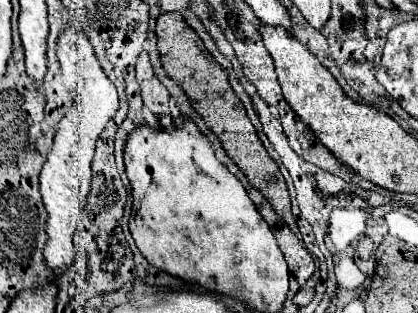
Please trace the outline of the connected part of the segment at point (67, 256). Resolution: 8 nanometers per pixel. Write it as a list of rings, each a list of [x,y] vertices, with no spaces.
[[[72,24],[66,26],[64,34],[58,40],[58,60],[66,88],[72,92],[74,104],[56,126],[52,150],[40,172],[40,194],[48,210],[48,242],[44,248],[44,258],[52,272],[64,274],[72,266],[76,256],[72,238],[76,228],[80,226],[86,196],[90,192],[90,162],[94,158],[96,140],[118,110],[118,92],[100,68],[100,62],[96,60],[88,38]]]

